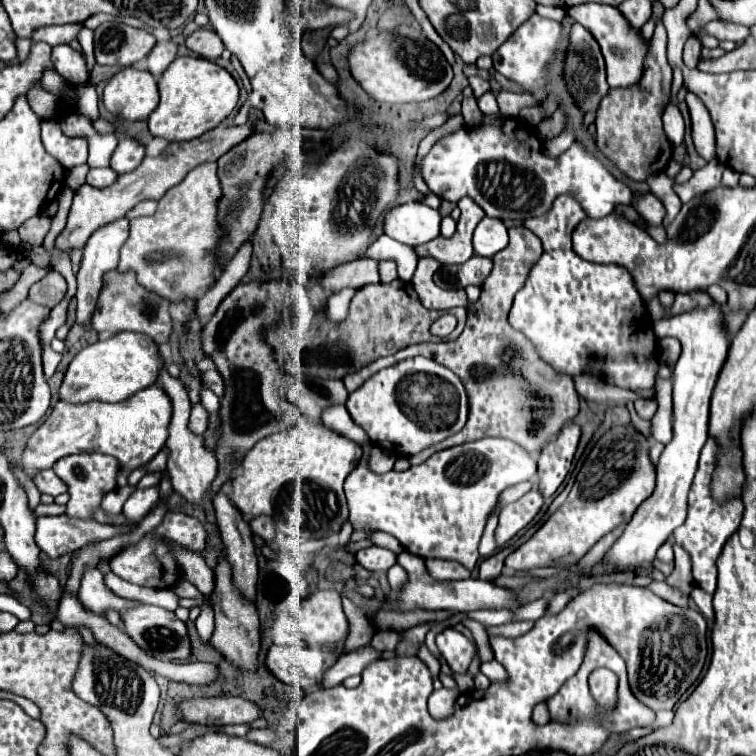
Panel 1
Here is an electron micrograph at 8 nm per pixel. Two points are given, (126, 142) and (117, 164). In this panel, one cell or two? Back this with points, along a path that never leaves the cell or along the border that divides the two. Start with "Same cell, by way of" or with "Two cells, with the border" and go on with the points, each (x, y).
Same cell, by way of (125, 153)

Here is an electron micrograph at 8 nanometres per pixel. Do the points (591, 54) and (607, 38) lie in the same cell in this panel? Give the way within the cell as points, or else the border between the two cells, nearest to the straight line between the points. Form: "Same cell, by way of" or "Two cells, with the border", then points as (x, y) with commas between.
Two cells, with the border (577, 22), (586, 27), (600, 45), (606, 63), (606, 78), (610, 89)

